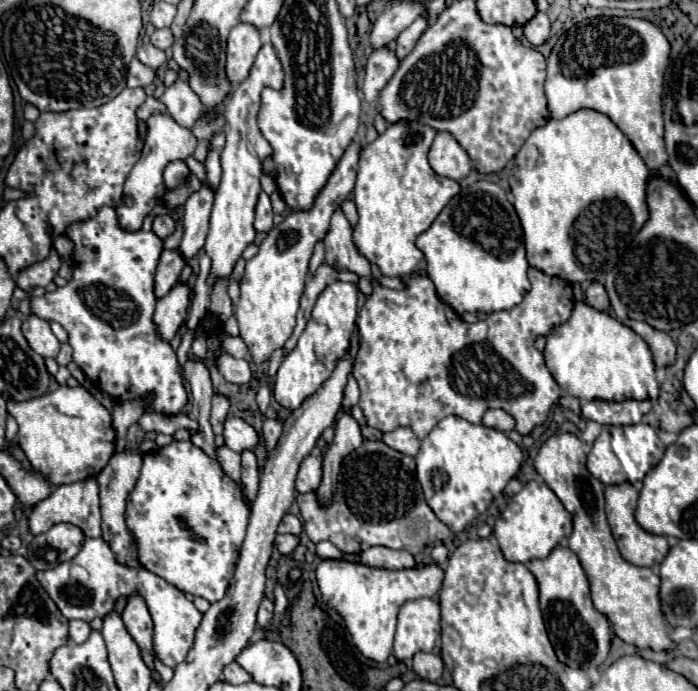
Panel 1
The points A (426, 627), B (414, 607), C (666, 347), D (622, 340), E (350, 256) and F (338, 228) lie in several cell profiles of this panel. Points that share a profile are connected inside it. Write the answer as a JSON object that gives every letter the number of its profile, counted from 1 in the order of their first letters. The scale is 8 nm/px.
{"A":1,"B":1,"C":2,"D":3,"E":4,"F":4}

